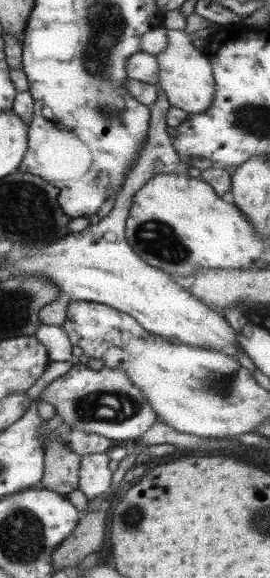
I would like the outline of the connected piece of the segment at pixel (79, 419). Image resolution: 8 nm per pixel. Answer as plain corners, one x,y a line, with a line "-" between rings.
74,364
66,374
51,381
43,389
39,401
54,405
56,414
68,426
102,435
115,444
123,444
128,439
137,441
158,420
158,414
154,412
144,392
122,368
104,366
96,371
86,364

